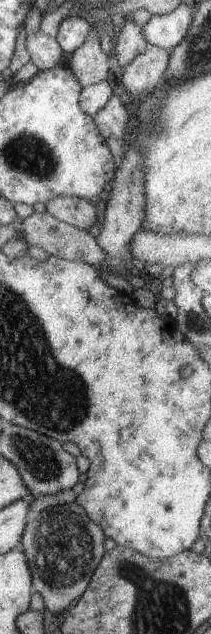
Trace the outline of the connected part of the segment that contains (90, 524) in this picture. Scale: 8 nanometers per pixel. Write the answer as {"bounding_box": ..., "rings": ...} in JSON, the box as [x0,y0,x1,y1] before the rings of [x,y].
{"bounding_box":[20,502,106,616],"rings":[[[76,502],[54,506],[29,517],[21,537],[20,548],[26,554],[31,569],[33,589],[43,597],[44,611],[50,610],[58,616],[84,593],[105,552],[106,537],[102,531],[103,529],[88,517],[86,510]]]}

